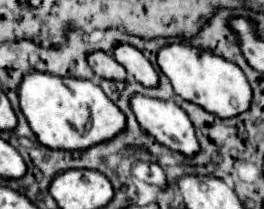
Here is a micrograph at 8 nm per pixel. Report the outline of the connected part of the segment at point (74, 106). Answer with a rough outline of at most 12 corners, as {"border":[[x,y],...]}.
{"border":[[32,70],[22,114],[46,148],[84,150],[124,128],[92,80]]}

